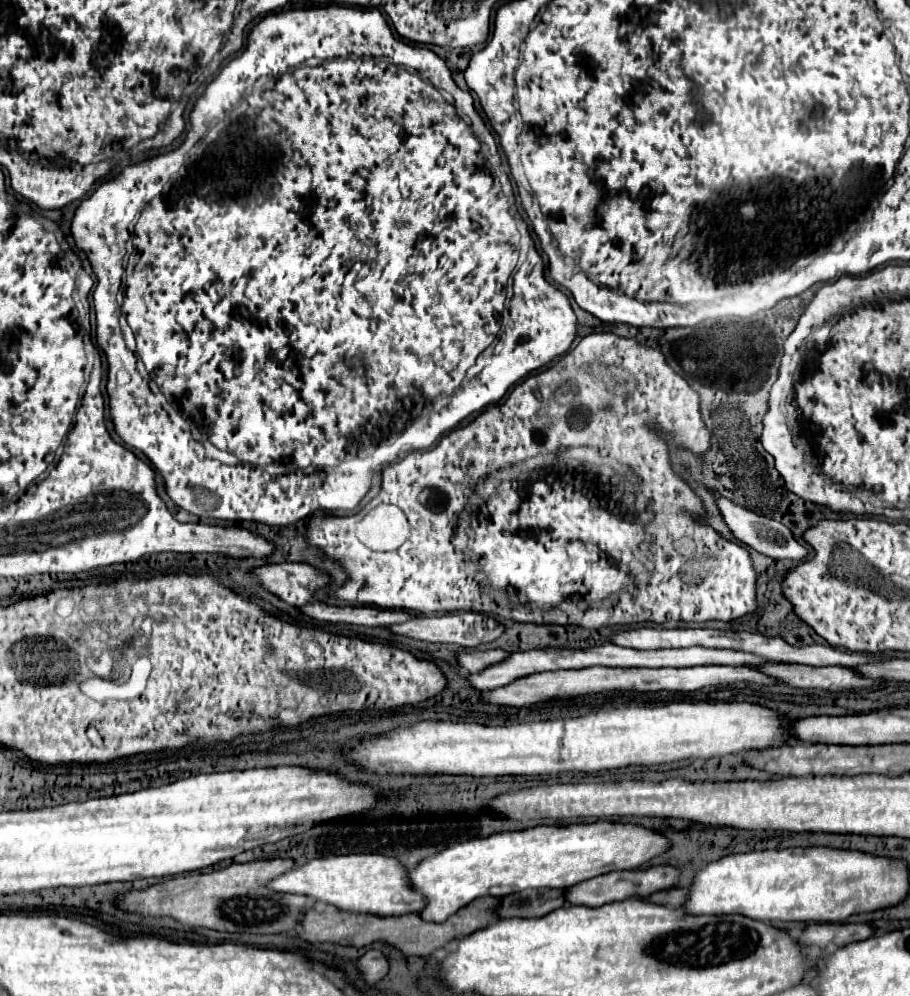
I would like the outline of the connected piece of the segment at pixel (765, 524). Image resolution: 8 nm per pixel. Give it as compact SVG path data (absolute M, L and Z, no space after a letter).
M717 499L719 507L721 507L721 513L725 517L725 523L731 527L733 535L743 541L745 545L749 545L751 549L771 557L771 559L791 559L791 561L803 561L807 559L807 549L803 545L799 545L791 533L791 529L787 529L783 523L777 523L773 519L767 519L767 517L761 517L761 515L755 515L751 511L747 511L745 507L741 505L735 505L727 499Z

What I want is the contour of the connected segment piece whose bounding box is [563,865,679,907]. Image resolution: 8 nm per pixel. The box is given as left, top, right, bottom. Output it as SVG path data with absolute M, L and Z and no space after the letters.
M651 867L647 871L613 871L607 875L599 875L595 879L587 879L583 883L577 883L569 889L565 889L563 897L567 905L587 905L587 907L601 907L605 903L623 901L627 897L647 897L659 889L669 889L677 883L679 869L675 867Z

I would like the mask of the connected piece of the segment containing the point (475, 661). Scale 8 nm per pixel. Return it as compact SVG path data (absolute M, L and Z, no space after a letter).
M489 649L489 651L459 651L457 661L461 667L465 667L469 673L479 673L479 669L493 665L495 661L501 661L507 657L501 649Z

